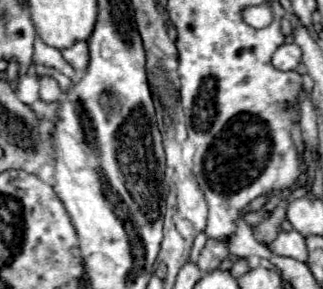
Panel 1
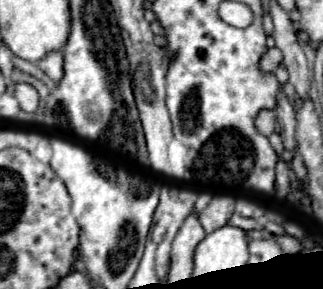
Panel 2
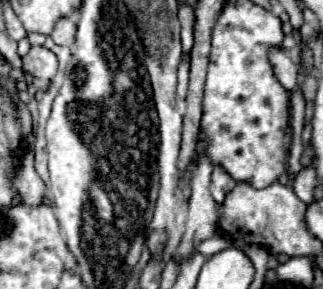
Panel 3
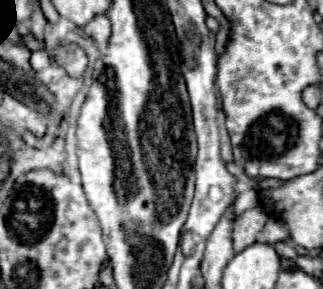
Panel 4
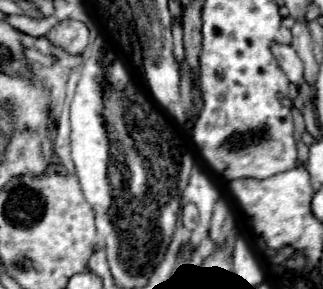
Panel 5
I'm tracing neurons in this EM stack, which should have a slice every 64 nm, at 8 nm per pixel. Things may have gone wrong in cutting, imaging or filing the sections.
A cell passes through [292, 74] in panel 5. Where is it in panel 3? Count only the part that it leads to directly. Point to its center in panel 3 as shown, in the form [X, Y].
[284, 68]

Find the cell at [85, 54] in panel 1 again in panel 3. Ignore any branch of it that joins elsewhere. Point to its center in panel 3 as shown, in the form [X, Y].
[65, 31]

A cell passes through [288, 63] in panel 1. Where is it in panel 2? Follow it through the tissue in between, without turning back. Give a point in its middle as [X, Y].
[271, 60]

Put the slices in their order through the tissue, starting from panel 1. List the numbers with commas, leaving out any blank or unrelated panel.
1, 2, 4, 5, 3

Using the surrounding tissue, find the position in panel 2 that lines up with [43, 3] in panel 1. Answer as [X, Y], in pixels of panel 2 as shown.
[17, 19]

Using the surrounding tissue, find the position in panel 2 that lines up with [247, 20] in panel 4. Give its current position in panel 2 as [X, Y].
[200, 40]

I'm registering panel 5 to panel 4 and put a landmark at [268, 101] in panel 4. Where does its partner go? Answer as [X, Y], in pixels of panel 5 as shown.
[241, 107]

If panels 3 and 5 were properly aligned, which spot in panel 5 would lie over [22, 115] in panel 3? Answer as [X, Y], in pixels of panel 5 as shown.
[51, 85]

